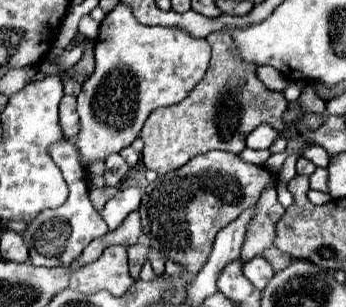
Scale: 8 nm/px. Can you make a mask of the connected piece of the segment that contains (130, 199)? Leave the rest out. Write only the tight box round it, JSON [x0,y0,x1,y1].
[100,187,142,231]

